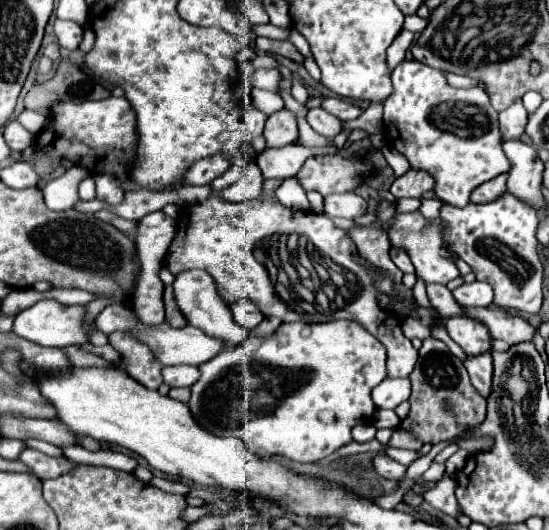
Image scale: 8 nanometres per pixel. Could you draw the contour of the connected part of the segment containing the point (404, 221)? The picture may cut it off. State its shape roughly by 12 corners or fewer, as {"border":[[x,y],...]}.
{"border":[[395,214],[387,236],[409,254],[417,278],[459,276],[443,220]]}

